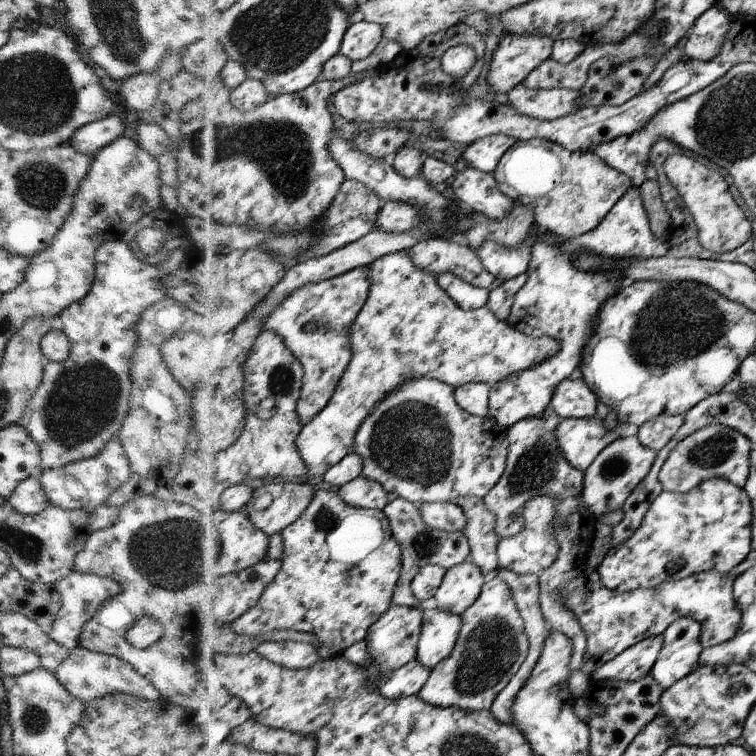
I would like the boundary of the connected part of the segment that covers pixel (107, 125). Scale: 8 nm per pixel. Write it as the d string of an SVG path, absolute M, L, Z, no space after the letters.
M112 114L82 126L80 130L76 130L68 143L74 146L76 152L95 156L102 148L112 144L116 138L124 136L126 128L128 126L123 118Z

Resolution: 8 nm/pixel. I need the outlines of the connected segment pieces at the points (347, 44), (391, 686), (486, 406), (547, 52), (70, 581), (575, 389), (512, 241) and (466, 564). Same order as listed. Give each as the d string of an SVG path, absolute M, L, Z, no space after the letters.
M361 18L348 30L341 53L353 61L372 56L383 41L384 27L381 24L364 21Z
M418 658L404 668L394 671L392 678L381 685L380 691L392 700L420 694L420 691L428 684L432 673L433 669Z
M469 382L455 387L455 400L465 411L484 418L490 413L491 385Z
M503 32L492 53L488 72L488 86L492 86L492 94L508 94L534 68L552 56L552 50L553 40L548 36L516 36Z
M73 570L70 574L64 575L64 578L61 578L55 586L61 594L62 606L56 612L56 622L49 635L54 642L65 646L68 652L72 652L72 650L80 648L80 634L82 634L84 626L94 618L94 614L104 602L120 592L120 584L114 582L112 578L102 578L96 574L80 574Z
M580 374L563 381L551 398L550 410L560 418L588 419L596 416L598 398Z
M514 203L514 212L510 210L506 218L502 220L492 220L486 218L484 214L478 212L472 216L472 226L470 230L463 236L462 241L468 248L476 251L476 248L488 240L499 242L500 246L508 246L508 248L516 248L524 242L526 234L532 224L535 224L532 208Z
M470 558L450 569L444 584L436 594L437 604L442 610L452 610L461 615L480 596L482 585L487 577Z

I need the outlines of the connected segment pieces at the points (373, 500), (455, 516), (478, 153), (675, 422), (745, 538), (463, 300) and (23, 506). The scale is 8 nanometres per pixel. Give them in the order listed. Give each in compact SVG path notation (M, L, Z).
M364 475L341 487L339 493L348 504L361 509L385 510L393 499L387 487Z
M454 502L429 503L420 505L424 520L436 529L448 532L464 532L468 526L467 512Z
M505 134L490 135L470 143L463 157L473 169L492 173L506 150L516 141Z
M668 415L652 418L638 428L637 436L641 443L652 450L667 449L667 444L679 433L684 415Z
M710 478L710 480L702 482L696 488L692 488L692 490L685 493L673 493L663 490L662 494L649 505L650 508L648 508L648 512L644 515L642 524L636 529L636 532L624 544L614 548L612 551L609 549L608 554L604 556L597 568L600 582L603 582L603 585L607 586L610 590L630 592L639 588L654 588L655 586L662 585L663 582L682 580L700 572L714 571L720 574L728 574L751 553L751 520L754 516L752 514L751 499L748 498L747 491L743 487L728 482L726 478Z
M442 274L440 284L447 290L456 303L464 310L473 311L482 308L490 300L490 290L472 286L455 274Z
M37 474L20 482L10 498L7 498L7 502L16 512L26 516L40 514L50 504Z

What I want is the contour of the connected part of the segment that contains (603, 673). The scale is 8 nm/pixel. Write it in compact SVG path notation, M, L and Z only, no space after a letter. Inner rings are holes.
M662 635L646 638L590 675L592 682L636 682L650 674L663 650Z

